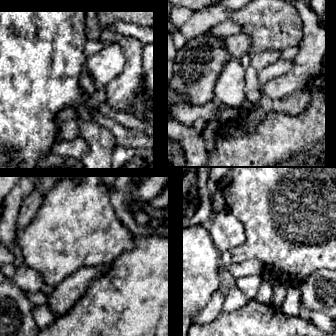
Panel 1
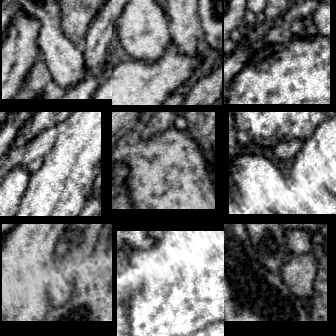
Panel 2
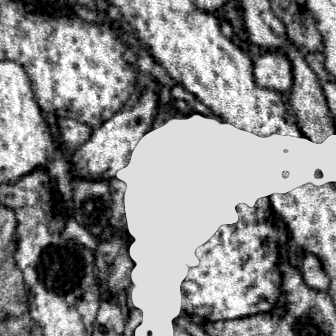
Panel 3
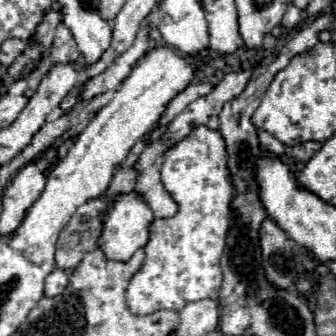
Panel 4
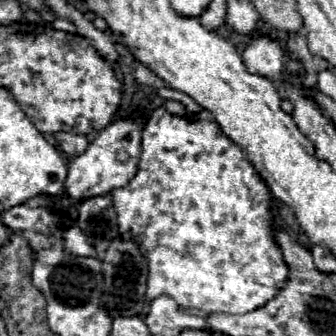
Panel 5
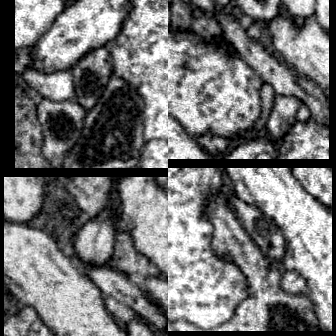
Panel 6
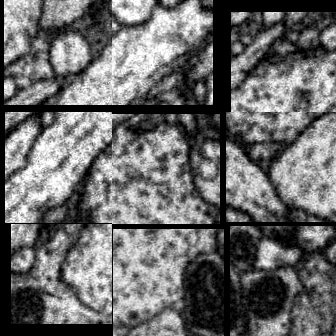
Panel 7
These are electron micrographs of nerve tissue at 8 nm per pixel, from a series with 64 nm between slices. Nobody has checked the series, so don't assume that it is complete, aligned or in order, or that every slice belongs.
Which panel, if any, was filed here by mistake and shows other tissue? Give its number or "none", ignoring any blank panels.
1

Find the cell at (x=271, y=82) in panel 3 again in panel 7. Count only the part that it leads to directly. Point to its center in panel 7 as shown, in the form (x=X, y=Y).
(x=70, y=53)

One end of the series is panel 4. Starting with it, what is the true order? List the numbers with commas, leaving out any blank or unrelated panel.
4, 2, 6, 7, 5, 3

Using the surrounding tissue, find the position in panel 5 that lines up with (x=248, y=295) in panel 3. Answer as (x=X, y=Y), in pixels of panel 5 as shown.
(x=263, y=285)

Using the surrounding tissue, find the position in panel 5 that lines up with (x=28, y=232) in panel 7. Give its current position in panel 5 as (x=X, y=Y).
(x=316, y=234)

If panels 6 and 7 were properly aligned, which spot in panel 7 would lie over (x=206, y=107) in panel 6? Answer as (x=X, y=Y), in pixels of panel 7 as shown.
(x=275, y=115)

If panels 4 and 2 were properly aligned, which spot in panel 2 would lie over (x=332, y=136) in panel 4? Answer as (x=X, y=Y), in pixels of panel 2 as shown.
(x=314, y=134)

